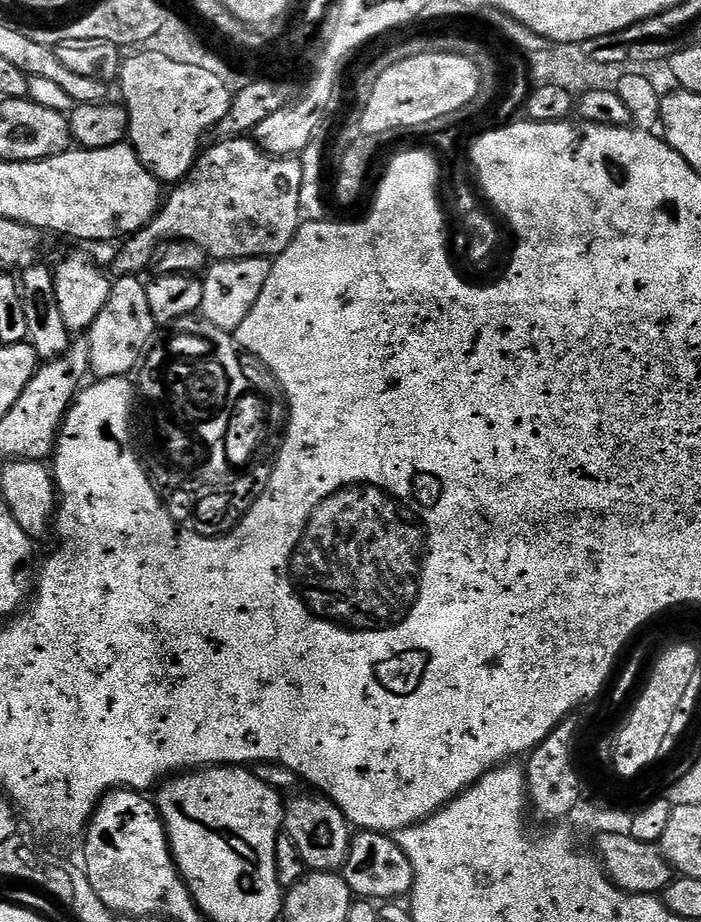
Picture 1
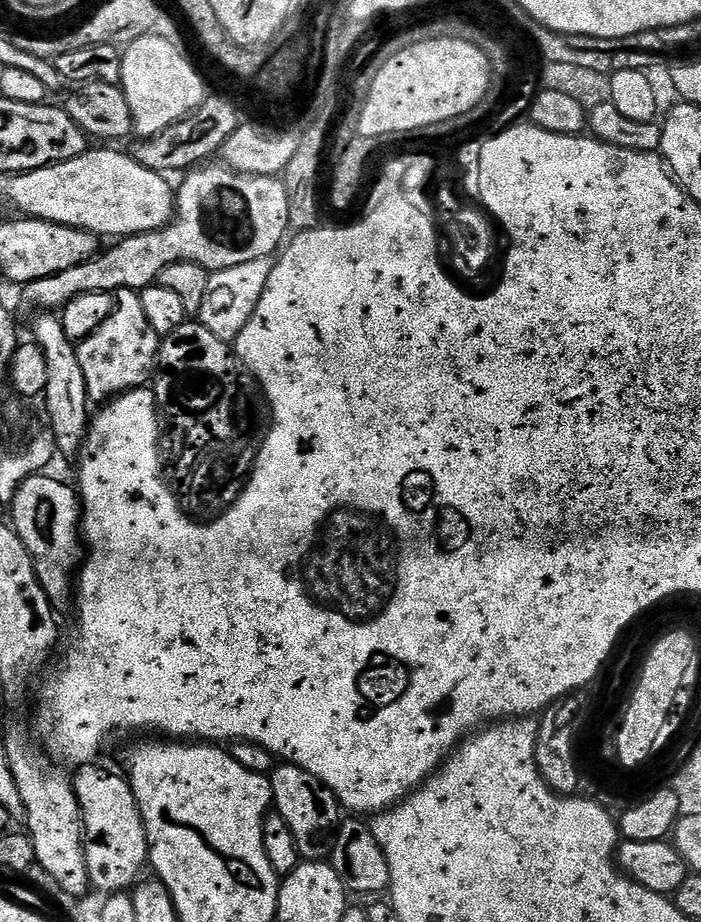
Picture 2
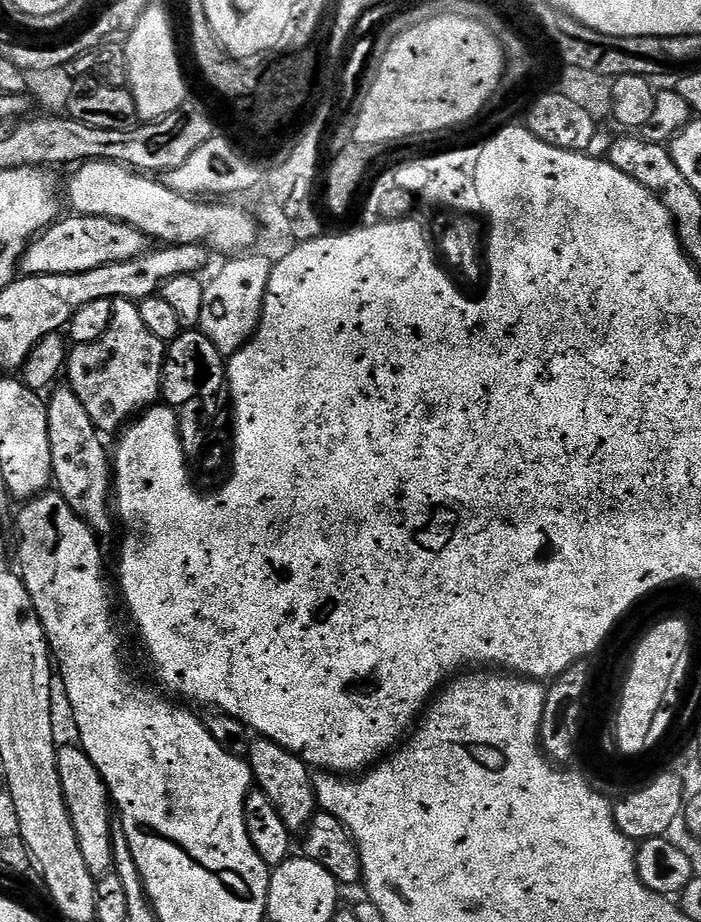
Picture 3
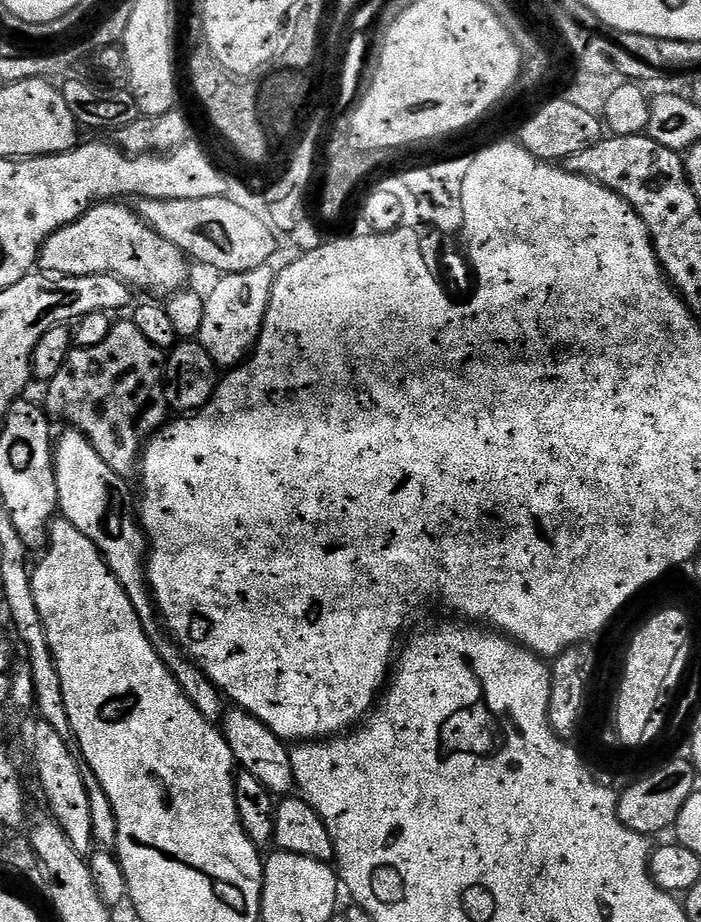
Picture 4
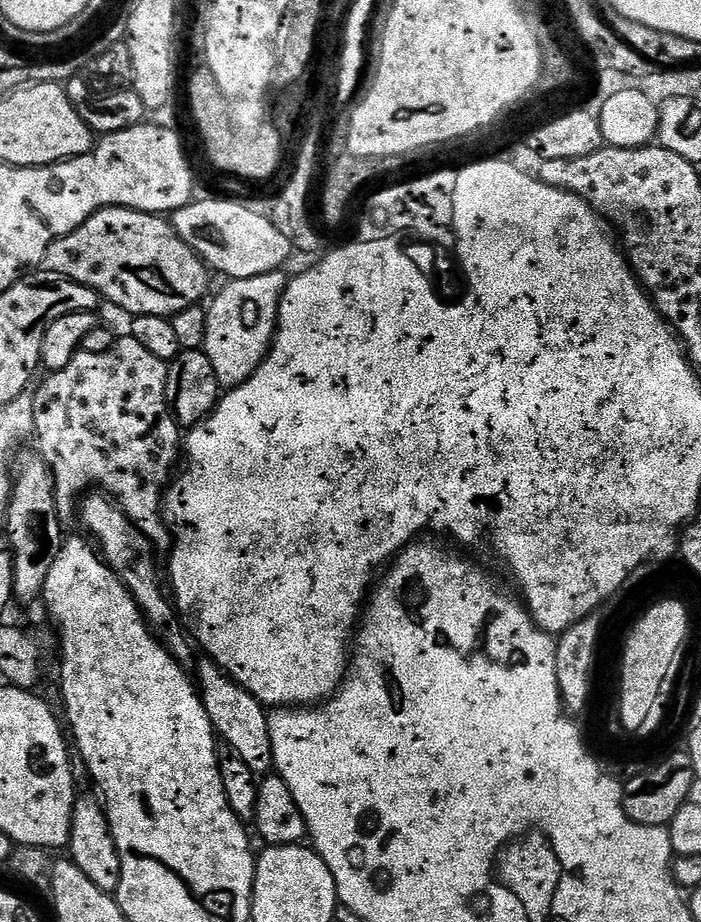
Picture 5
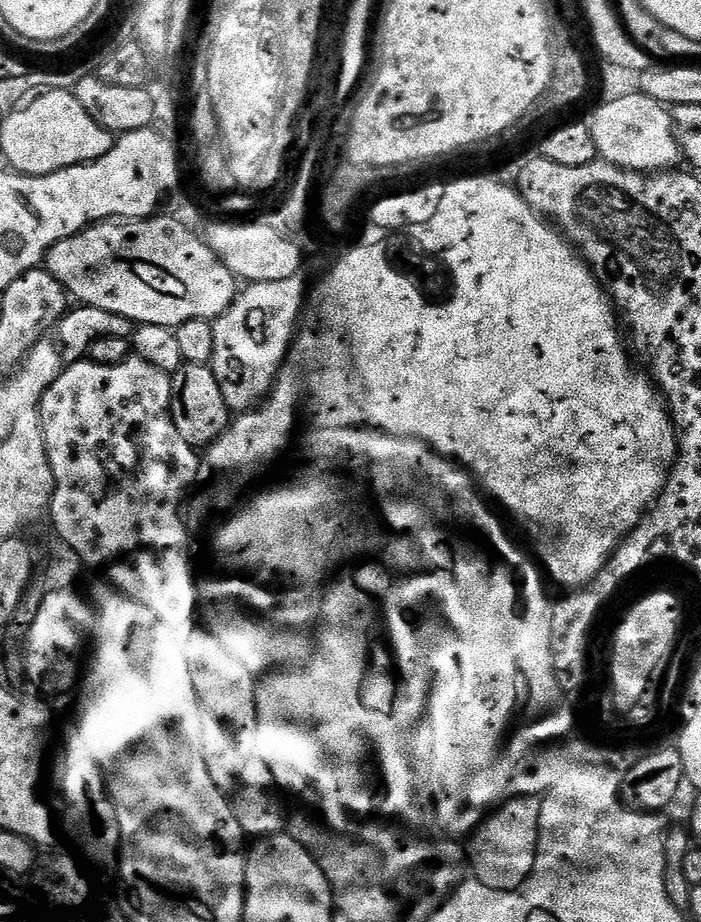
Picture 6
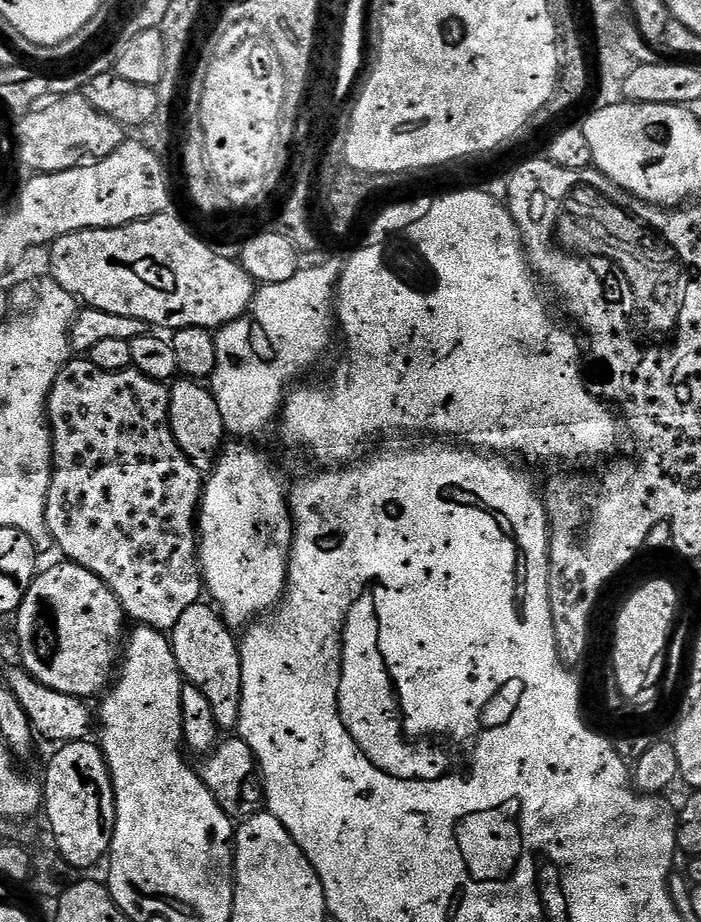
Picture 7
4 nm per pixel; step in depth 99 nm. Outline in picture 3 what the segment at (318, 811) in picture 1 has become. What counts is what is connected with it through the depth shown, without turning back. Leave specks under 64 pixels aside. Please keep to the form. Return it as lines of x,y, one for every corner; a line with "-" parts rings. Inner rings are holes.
263,738
251,741
246,759
252,768
255,787
264,792
266,798
270,798
270,802
274,802
274,810
282,814
282,822
286,822
292,833
303,833
318,811
313,769
303,760
299,760
293,752
278,746
273,740

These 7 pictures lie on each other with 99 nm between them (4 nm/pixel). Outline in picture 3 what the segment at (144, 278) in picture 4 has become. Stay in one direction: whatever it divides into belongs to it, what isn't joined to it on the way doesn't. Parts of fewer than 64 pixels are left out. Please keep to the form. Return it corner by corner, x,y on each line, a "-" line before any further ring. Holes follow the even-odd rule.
68,214
44,229
29,243
20,259
19,271
26,276
65,276
89,272
98,266
121,264
149,251
150,240
134,226
101,216

